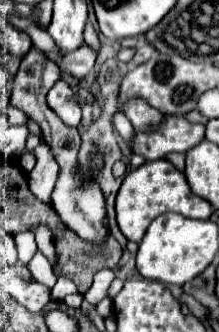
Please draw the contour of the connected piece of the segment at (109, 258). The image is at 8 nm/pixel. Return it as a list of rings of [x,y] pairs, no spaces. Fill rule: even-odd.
[[[63,228],[59,240],[55,240],[55,248],[59,254],[57,274],[71,278],[79,294],[91,288],[95,272],[101,268],[115,268],[121,258],[121,246],[113,236],[109,236],[103,246],[89,246],[89,242],[81,242],[81,238],[67,228]]]

